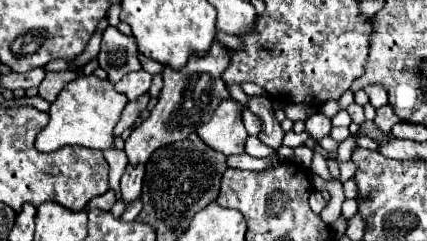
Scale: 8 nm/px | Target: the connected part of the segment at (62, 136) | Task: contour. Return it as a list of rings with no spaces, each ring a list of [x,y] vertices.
[[[95,74],[79,76],[73,84],[65,86],[57,100],[49,108],[49,126],[37,136],[35,148],[39,152],[53,152],[61,146],[87,146],[105,150],[113,146],[113,128],[127,104],[127,98],[119,94],[109,80],[101,80]]]

